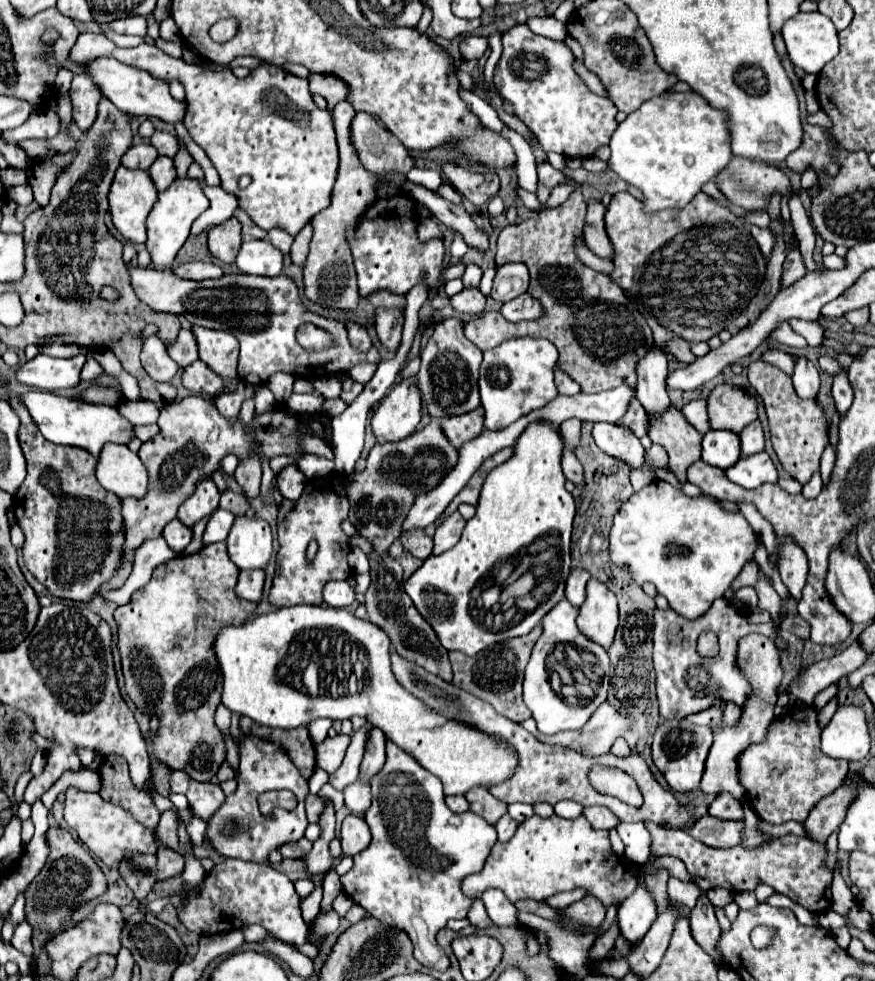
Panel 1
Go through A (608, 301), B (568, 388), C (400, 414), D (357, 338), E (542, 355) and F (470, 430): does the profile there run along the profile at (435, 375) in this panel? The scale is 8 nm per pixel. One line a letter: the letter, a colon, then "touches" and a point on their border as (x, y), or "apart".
A: touches (469, 339)
B: apart
C: touches (418, 389)
D: apart
E: touches (478, 379)
F: touches (461, 413)

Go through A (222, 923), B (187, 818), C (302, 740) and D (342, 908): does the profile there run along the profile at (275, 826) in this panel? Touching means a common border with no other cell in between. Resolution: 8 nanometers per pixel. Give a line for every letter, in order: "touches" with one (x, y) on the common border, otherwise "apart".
A: touches (247, 860)
B: touches (205, 831)
C: touches (283, 750)
D: apart

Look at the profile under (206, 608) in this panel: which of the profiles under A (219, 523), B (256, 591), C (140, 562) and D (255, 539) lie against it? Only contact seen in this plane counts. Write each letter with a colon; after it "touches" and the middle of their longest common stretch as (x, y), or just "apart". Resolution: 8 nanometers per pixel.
A: touches (215, 542)
B: touches (238, 594)
C: touches (148, 580)
D: touches (230, 558)

